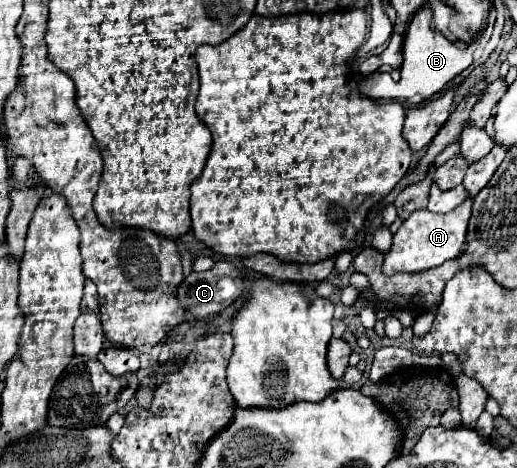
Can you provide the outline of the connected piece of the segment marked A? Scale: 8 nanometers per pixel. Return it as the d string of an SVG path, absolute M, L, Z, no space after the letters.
M466 199L458 209L446 215L432 215L430 211L414 211L394 235L392 249L386 253L384 259L384 267L382 267L384 275L420 273L438 267L448 259L456 259L464 247L470 211L472 211L472 199Z

